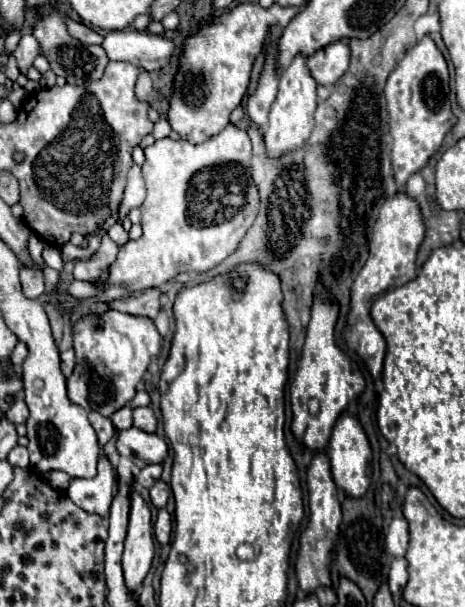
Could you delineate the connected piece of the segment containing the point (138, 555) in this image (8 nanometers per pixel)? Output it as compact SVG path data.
M130 491L130 525L124 543L122 569L124 581L130 591L136 591L150 571L154 559L154 539L152 539L152 517L150 507L140 497L138 491Z

